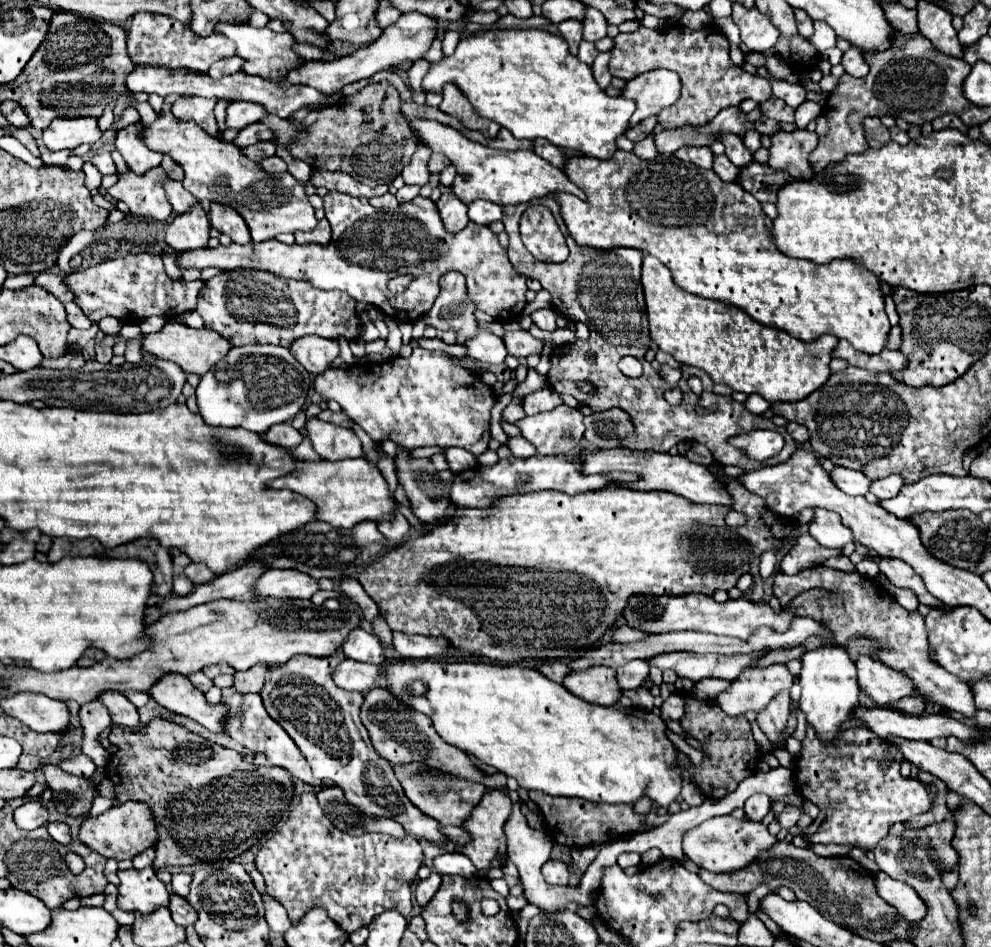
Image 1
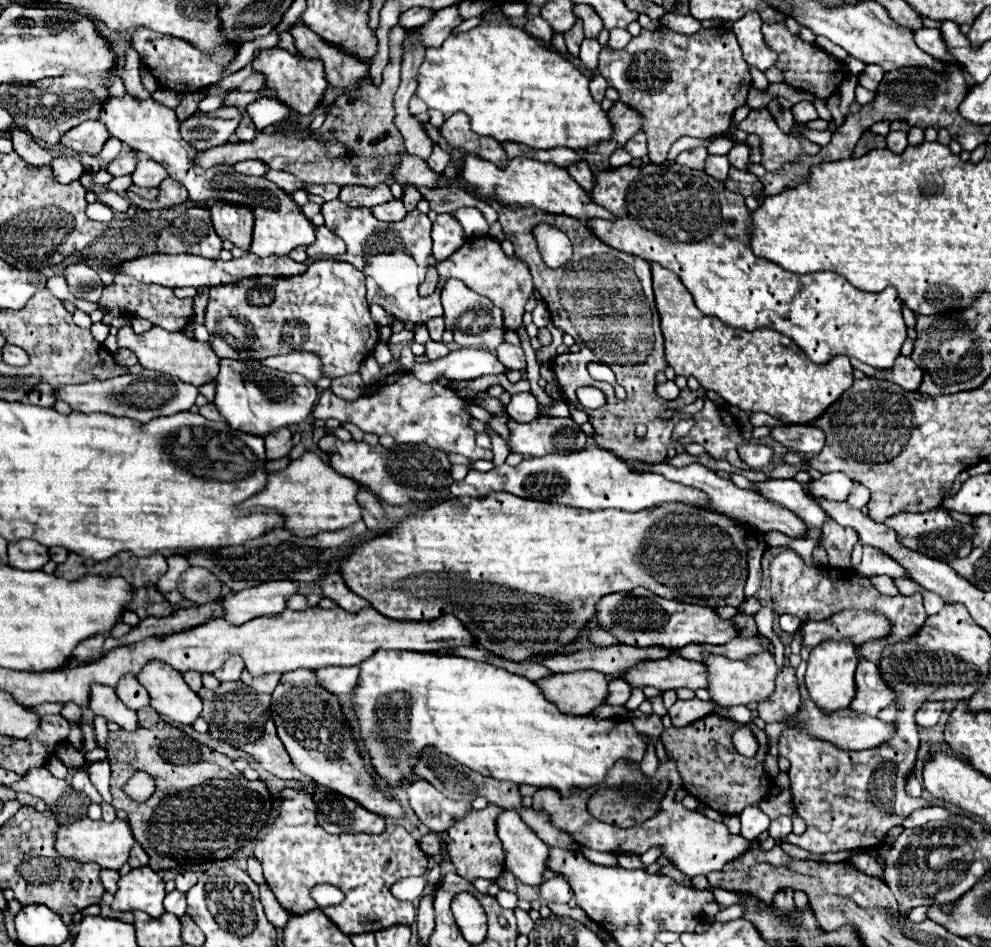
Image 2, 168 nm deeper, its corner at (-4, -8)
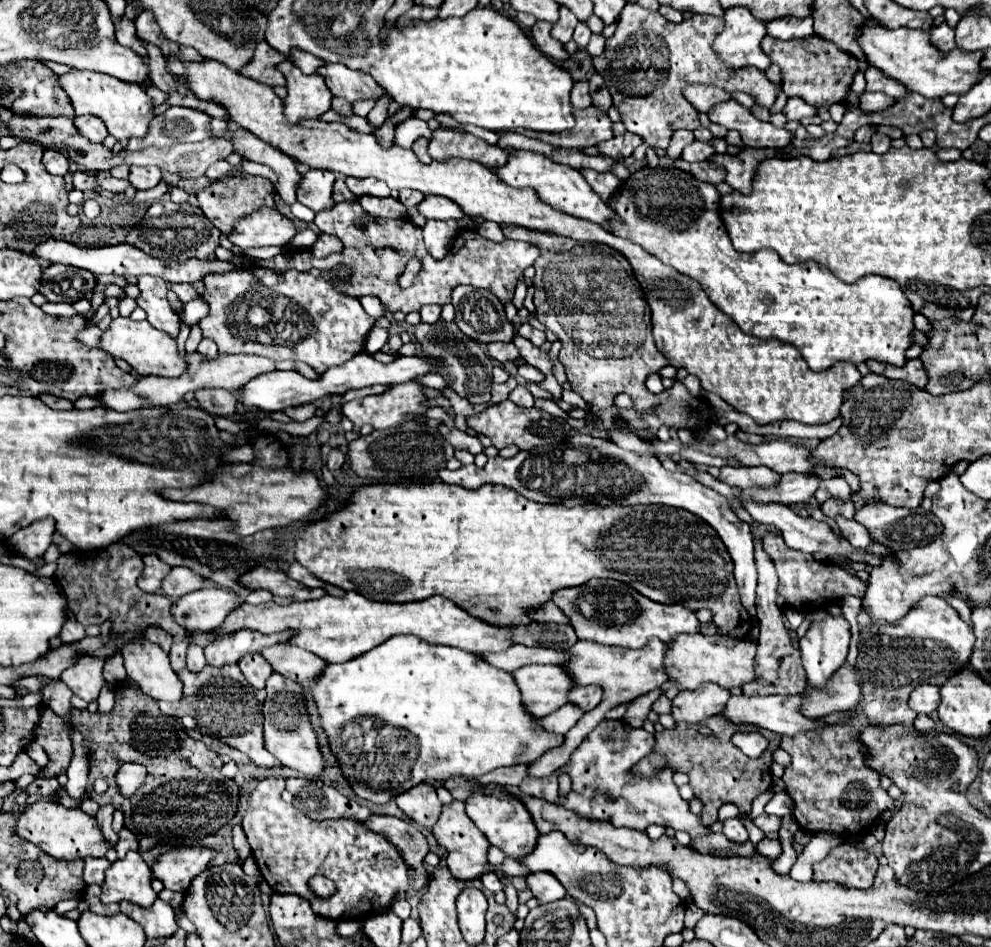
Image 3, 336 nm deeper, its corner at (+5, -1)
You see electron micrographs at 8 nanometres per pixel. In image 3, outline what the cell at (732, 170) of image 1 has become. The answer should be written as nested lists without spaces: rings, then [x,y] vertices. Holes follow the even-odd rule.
[[[695,141],[695,143],[687,145],[687,149],[683,149],[683,157],[681,159],[689,161],[689,163],[695,163],[695,161],[709,161],[713,155],[715,155],[713,145]]]

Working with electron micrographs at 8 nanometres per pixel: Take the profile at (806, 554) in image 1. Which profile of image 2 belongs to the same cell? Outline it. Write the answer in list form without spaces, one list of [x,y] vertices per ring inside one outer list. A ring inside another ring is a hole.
[[[828,518],[828,524],[822,526],[822,534],[822,544],[830,558],[828,564],[832,568],[850,568],[850,554],[854,544],[858,542],[856,532],[852,532],[852,528],[840,528],[836,520]]]

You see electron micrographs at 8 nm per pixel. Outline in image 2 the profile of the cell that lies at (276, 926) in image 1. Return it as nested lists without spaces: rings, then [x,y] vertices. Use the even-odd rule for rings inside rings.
[[[264,882],[264,884],[260,884],[259,894],[260,902],[262,902],[264,910],[266,910],[268,920],[270,920],[276,928],[284,928],[284,926],[286,926],[286,922],[288,922],[288,918],[290,918],[290,912],[288,912],[288,910],[284,910],[284,908],[278,904],[276,896],[272,894],[272,890],[270,890],[266,882]]]

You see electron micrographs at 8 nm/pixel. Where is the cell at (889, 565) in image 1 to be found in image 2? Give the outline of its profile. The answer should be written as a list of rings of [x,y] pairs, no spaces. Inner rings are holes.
[[[868,546],[863,548],[861,563],[854,569],[861,576],[887,575],[890,578],[909,578],[909,574],[898,562],[882,554],[878,548],[868,548]]]

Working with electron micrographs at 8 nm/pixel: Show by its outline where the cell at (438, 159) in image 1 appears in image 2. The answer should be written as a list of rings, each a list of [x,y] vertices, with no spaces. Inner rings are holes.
[[[434,144],[434,150],[432,150],[432,154],[430,154],[430,158],[426,162],[434,172],[444,172],[448,160],[450,160],[450,154],[446,150],[442,150],[438,144]]]

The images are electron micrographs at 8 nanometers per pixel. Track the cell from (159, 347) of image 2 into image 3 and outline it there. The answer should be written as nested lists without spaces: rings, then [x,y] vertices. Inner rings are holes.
[[[129,317],[113,319],[109,329],[101,337],[101,349],[113,353],[113,357],[125,359],[139,375],[179,377],[187,371],[187,361],[179,355],[177,341],[169,333],[155,329],[147,321],[131,321]]]

